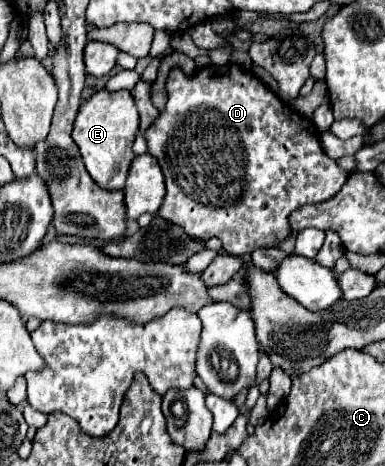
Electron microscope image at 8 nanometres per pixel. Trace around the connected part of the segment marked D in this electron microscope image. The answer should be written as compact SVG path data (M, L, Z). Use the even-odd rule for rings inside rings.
M229 62L229 64L223 64L223 66L209 64L209 66L199 68L191 76L185 76L183 70L173 68L169 72L169 76L167 76L167 104L159 112L155 122L143 132L143 136L147 140L147 152L157 158L157 162L159 162L159 166L163 170L163 176L165 176L167 192L165 192L165 202L161 204L161 210L157 212L157 216L165 218L167 222L173 222L173 224L181 226L185 230L185 234L189 234L189 238L197 238L197 240L209 240L213 236L219 238L221 244L223 244L223 250L227 254L233 254L233 256L249 254L251 250L257 250L261 246L277 246L277 244L281 244L291 234L289 214L299 206L329 200L331 196L335 196L343 188L343 184L347 182L347 176L349 176L345 170L341 170L337 166L337 162L333 158L329 158L323 152L321 142L319 142L317 126L309 118L305 118L303 114L299 114L297 110L293 110L291 106L281 102L281 98L277 98L251 70L239 66L237 62Z

